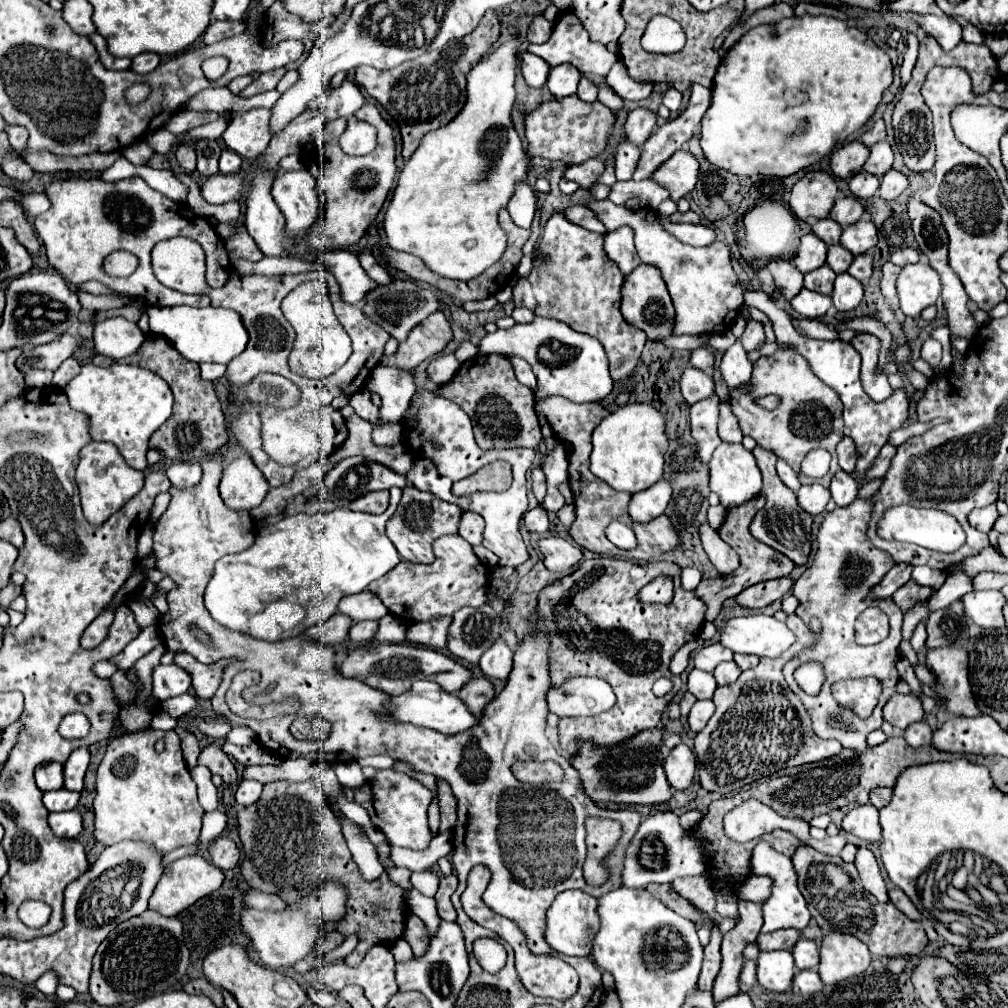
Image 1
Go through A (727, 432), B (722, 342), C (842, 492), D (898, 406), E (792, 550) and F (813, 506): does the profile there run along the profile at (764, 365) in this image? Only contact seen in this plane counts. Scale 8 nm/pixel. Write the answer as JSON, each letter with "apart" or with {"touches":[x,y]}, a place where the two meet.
{"A":{"touches":[735,417]},"B":"apart","C":{"touches":[832,477]},"D":{"touches":[823,383]},"E":{"touches":[768,450]},"F":{"touches":[816,483]}}

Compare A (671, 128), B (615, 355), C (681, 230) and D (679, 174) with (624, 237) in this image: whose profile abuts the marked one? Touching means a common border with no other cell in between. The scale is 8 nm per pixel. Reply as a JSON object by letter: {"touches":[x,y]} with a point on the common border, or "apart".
{"A":"apart","B":{"touches":[611,259]},"C":"apart","D":"apart"}

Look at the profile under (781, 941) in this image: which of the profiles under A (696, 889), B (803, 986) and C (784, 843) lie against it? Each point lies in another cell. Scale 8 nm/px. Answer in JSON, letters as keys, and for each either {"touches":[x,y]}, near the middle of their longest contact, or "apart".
{"A":"apart","B":"apart","C":"apart"}

